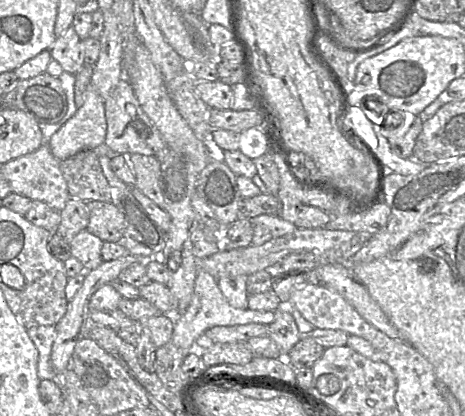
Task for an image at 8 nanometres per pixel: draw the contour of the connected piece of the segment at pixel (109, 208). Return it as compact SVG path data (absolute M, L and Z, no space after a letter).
M86 201L89 210L87 230L103 242L122 243L125 218L112 202Z

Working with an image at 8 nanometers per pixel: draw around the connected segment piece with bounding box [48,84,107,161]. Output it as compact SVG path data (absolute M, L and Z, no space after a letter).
M90 84L85 90L83 105L51 136L48 146L54 157L59 161L62 161L82 150L95 149L104 144L106 132L107 122L105 117L104 99L98 94L93 85Z

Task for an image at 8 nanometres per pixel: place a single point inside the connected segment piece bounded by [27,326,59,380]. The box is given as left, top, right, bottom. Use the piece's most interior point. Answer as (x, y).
(43, 337)

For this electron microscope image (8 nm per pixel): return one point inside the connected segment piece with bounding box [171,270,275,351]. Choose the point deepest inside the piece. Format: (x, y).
(208, 308)

